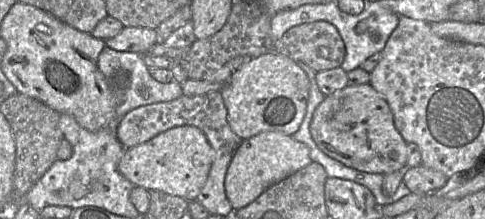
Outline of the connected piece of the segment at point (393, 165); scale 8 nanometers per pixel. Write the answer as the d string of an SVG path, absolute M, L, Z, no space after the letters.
M370 84L348 85L326 96L315 109L310 133L322 152L349 168L382 175L407 168L407 142L395 128L393 114L388 103Z

